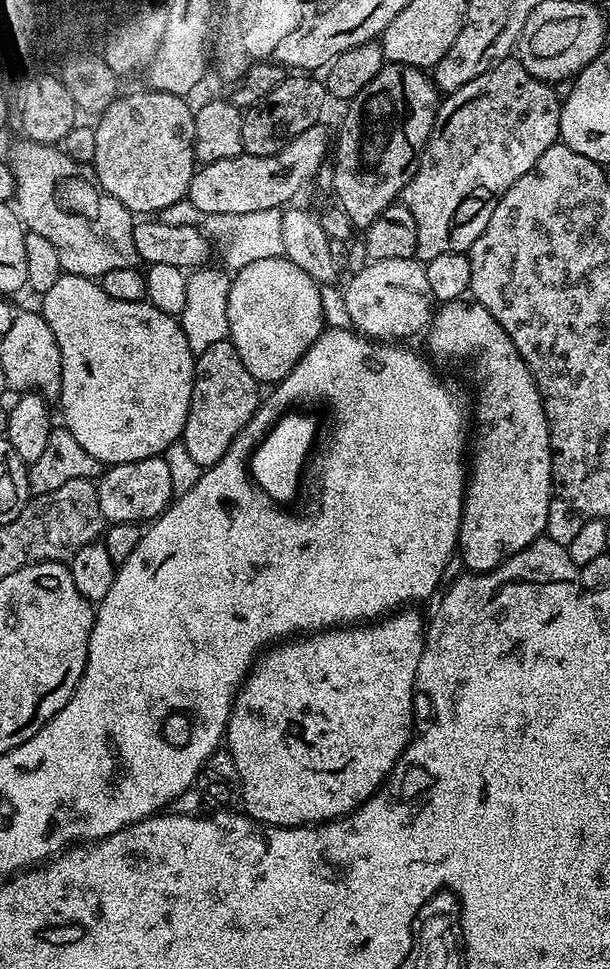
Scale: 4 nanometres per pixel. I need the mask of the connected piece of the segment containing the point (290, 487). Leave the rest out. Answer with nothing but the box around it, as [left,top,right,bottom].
[250,410,316,506]

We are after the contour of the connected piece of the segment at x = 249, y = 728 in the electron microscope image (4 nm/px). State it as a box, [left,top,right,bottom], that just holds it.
[226,606,426,828]

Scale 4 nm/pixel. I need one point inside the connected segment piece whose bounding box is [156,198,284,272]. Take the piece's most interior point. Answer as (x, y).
(242, 239)

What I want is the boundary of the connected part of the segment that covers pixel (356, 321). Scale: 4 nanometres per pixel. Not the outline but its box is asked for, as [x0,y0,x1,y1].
[342,258,434,342]

